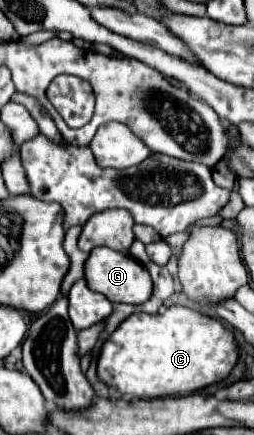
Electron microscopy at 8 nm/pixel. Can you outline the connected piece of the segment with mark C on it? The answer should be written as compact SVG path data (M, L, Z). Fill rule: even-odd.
M171 306L165 314L137 312L123 320L105 340L97 358L97 376L107 388L137 398L165 398L193 394L223 380L237 364L233 334L205 314L185 306Z

